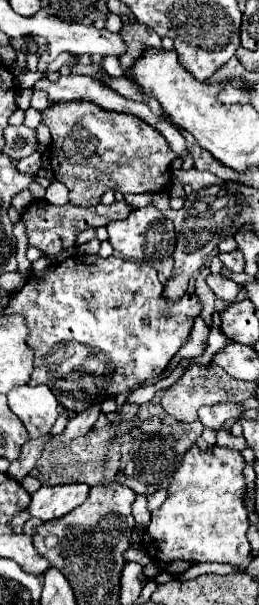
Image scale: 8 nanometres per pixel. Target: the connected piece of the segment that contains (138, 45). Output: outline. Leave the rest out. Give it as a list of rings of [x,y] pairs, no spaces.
[[[124,22],[120,34],[122,34],[122,38],[124,38],[126,46],[128,46],[128,52],[120,58],[120,64],[122,64],[124,74],[130,72],[130,66],[134,66],[134,62],[148,48],[162,50],[162,38],[154,30],[150,30],[148,26],[142,26],[138,22]]]

